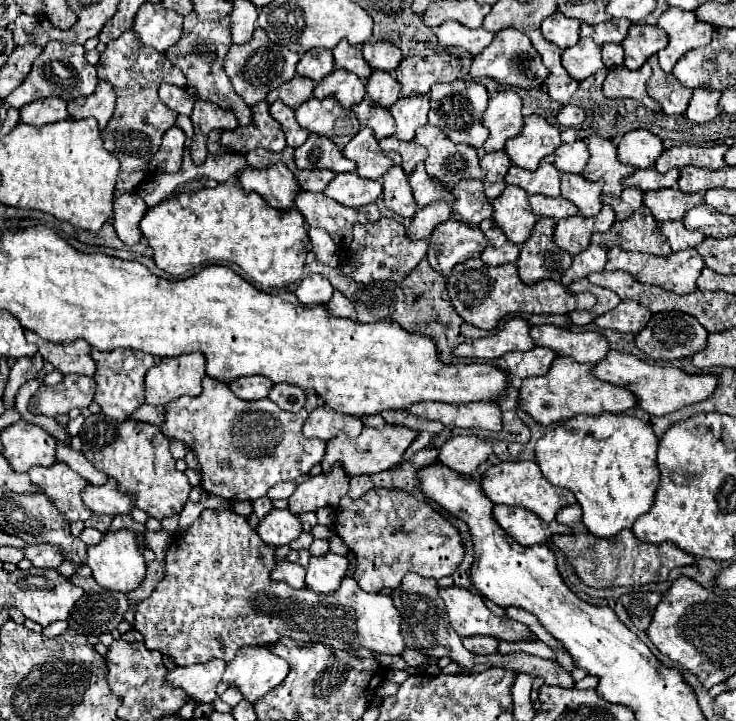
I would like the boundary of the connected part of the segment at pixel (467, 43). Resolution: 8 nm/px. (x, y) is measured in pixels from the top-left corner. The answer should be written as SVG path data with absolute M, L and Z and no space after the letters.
M446 21L438 27L434 27L432 31L442 47L458 47L458 49L464 49L472 55L478 55L484 47L488 47L494 37L494 33L488 33L482 27L468 29L458 21Z

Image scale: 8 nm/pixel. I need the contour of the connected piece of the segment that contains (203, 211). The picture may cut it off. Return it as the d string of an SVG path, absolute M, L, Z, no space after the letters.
M220 183L216 187L204 187L194 193L180 193L172 195L166 201L160 201L158 205L150 207L146 215L140 221L142 235L148 239L148 245L154 251L154 263L158 269L174 275L184 277L192 275L198 269L208 263L220 263L228 261L238 265L250 279L254 279L258 285L266 287L288 287L290 283L298 281L302 277L304 259L310 251L310 241L304 227L304 217L296 209L278 211L262 201L256 193L246 193L238 183Z

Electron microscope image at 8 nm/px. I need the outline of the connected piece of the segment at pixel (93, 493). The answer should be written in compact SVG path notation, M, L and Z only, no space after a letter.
M110 477L104 485L86 485L82 491L84 503L98 515L124 515L132 509L132 495L124 495L118 491L116 481Z

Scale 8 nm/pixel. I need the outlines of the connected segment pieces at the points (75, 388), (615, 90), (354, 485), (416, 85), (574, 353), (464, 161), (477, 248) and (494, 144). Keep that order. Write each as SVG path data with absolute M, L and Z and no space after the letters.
M66 375L56 387L42 385L32 397L38 411L46 417L56 417L60 413L70 413L72 409L86 409L94 401L96 381L92 377Z
M644 63L640 69L610 69L606 79L604 79L604 95L608 99L618 99L618 97L632 97L638 99L642 105L650 107L652 111L660 111L660 105L648 97L646 93L646 81L650 77L652 69L648 63Z
M334 469L330 477L322 477L320 473L298 485L290 497L290 513L300 515L320 507L336 507L344 495L358 499L370 489L370 477L354 477L354 481L346 481L346 477L342 477L342 469Z
M452 55L406 57L394 71L402 85L402 95L424 95L434 83L452 83L460 75L460 61Z
M534 325L530 329L530 337L534 345L548 347L560 357L574 357L578 363L598 363L610 351L608 341L590 331L572 333L568 329L560 329L554 325Z
M420 127L414 141L428 149L428 159L424 161L426 173L444 187L454 187L462 179L484 179L484 169L478 165L476 149L452 143L438 127Z
M450 219L434 229L430 237L428 263L440 275L448 277L458 263L478 257L484 251L486 241L488 239L480 227Z
M504 89L490 97L484 111L484 127L490 131L484 151L504 149L504 143L522 131L522 125L522 101L516 91Z

